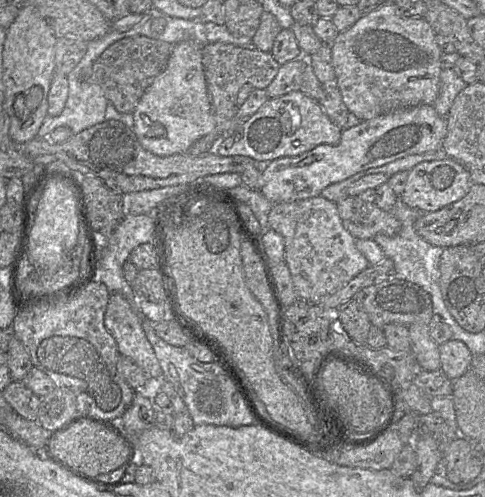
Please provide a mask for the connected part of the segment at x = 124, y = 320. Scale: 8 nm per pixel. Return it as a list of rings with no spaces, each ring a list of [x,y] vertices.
[[[111,293],[104,316],[104,324],[109,333],[114,337],[120,355],[132,359],[146,373],[149,378],[149,388],[155,386],[156,379],[163,378],[163,371],[146,337],[142,326],[142,317],[139,313],[132,308],[123,296]]]

